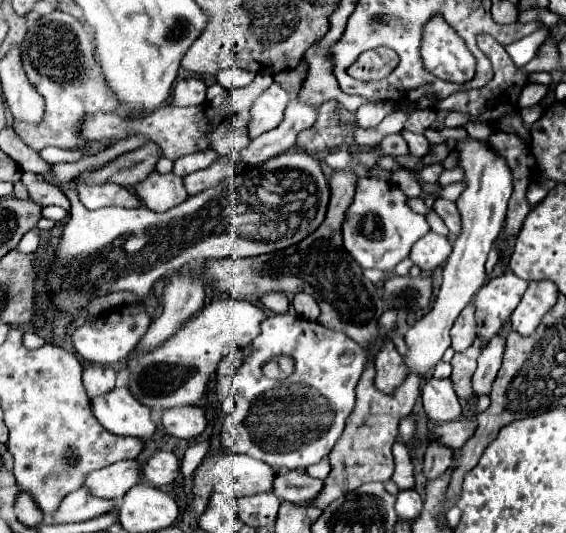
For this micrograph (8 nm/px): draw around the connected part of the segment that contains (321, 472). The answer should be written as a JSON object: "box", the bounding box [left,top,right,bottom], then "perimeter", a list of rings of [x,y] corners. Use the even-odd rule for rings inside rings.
{"box":[307,458,331,480],"perimeter":[[[325,458],[323,462],[309,466],[309,468],[307,468],[307,474],[309,474],[309,476],[313,476],[313,478],[321,478],[321,480],[323,480],[323,478],[327,478],[329,470],[331,470],[331,466],[329,466],[328,458]]]}

